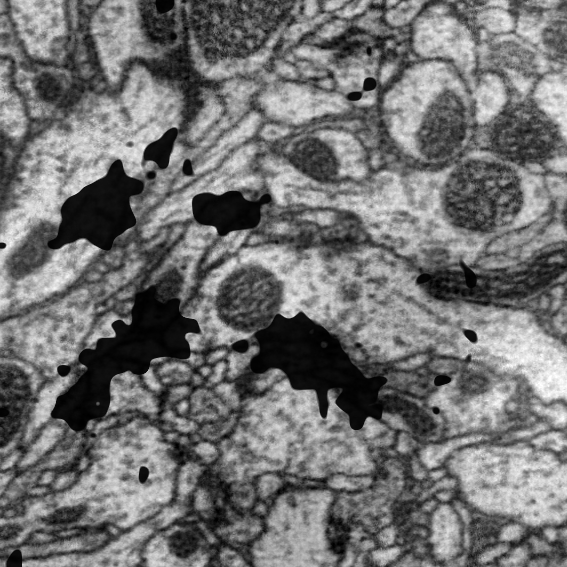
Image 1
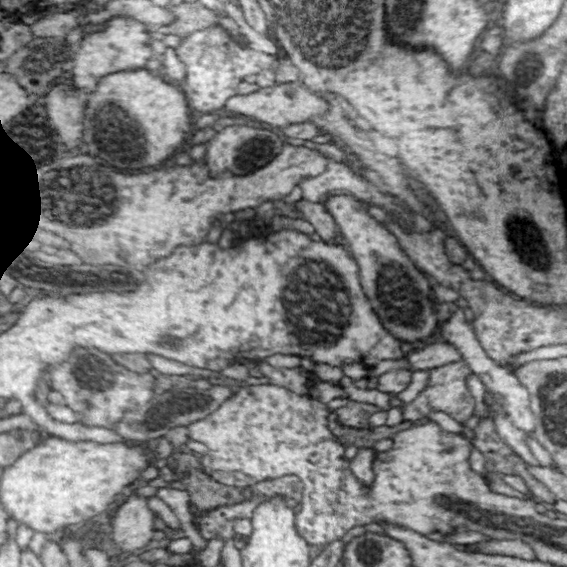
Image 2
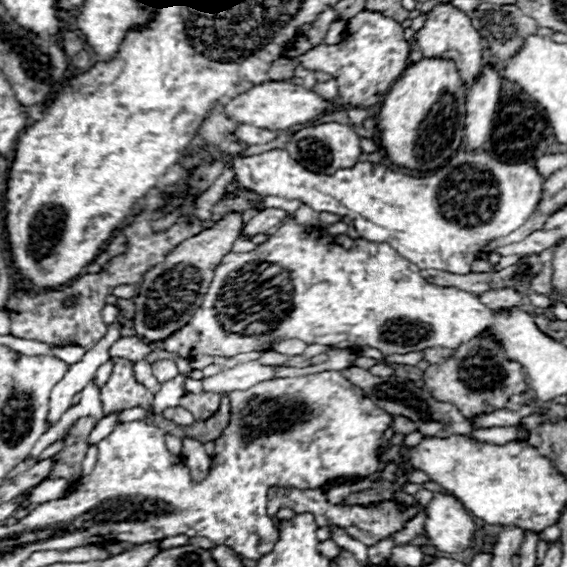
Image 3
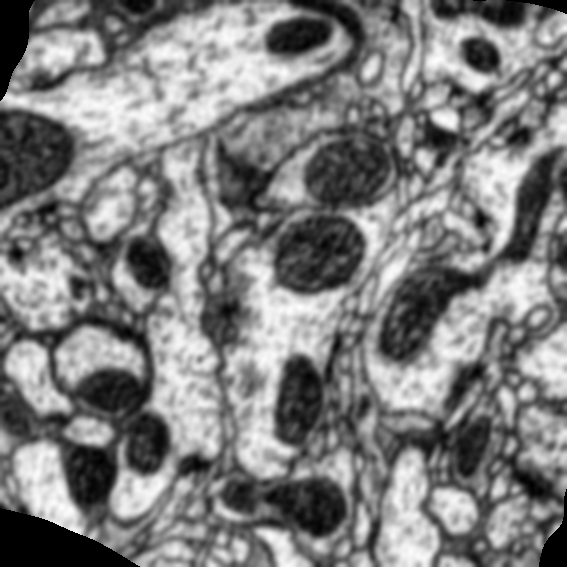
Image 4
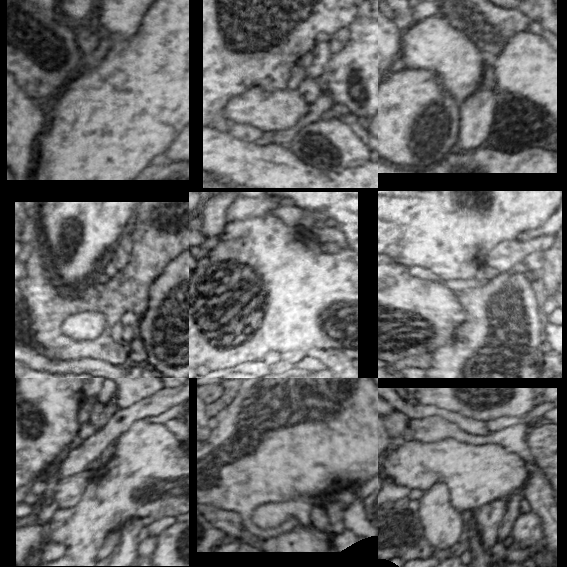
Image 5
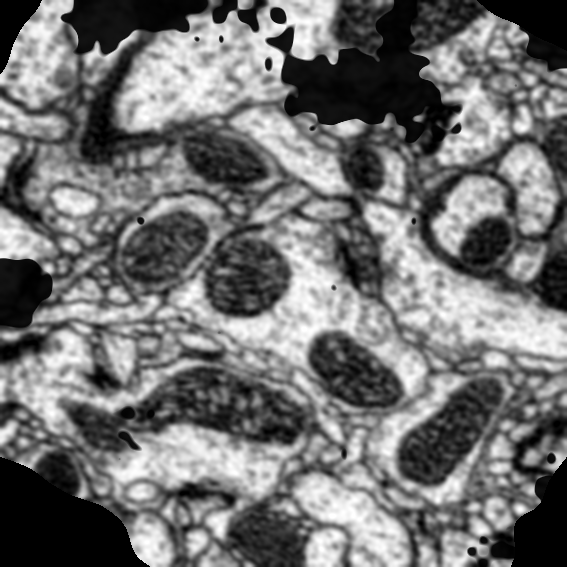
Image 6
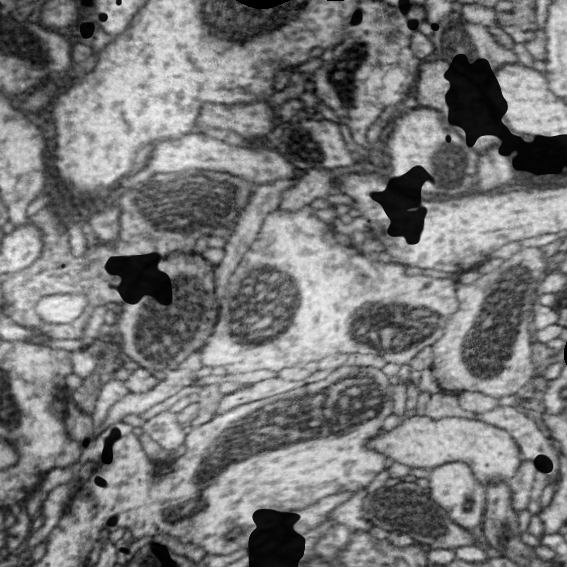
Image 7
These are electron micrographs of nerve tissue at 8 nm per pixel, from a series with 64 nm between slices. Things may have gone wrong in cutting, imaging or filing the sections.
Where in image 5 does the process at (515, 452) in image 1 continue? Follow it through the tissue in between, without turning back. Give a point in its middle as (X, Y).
(479, 474)

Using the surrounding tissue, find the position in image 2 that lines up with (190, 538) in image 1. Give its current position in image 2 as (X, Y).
(360, 542)

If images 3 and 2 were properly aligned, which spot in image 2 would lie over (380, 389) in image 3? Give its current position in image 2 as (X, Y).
(203, 400)

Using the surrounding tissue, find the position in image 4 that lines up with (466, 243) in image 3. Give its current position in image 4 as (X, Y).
(186, 451)

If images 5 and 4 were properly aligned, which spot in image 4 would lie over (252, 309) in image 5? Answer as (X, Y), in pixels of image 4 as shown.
(314, 276)

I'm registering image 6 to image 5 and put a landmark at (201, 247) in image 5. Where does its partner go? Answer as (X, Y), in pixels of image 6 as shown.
(251, 221)

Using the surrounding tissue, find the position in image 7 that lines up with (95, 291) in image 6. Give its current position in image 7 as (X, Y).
(123, 386)

